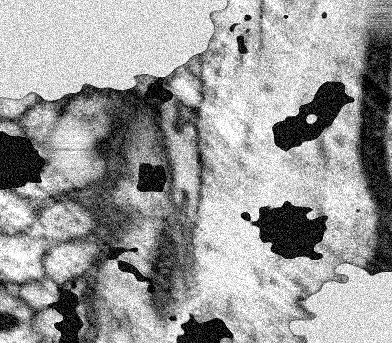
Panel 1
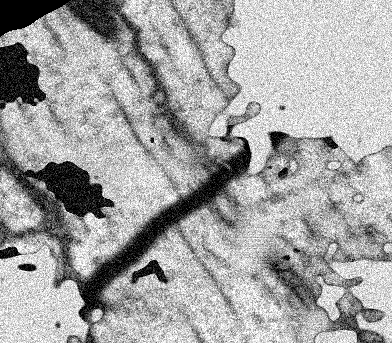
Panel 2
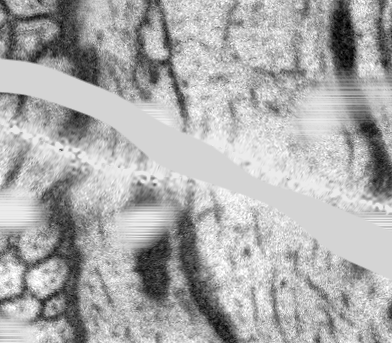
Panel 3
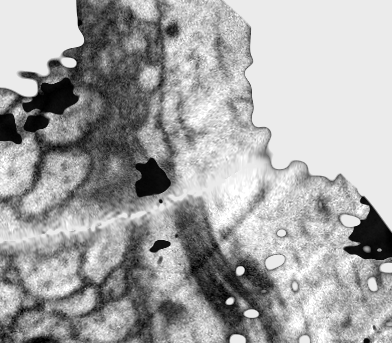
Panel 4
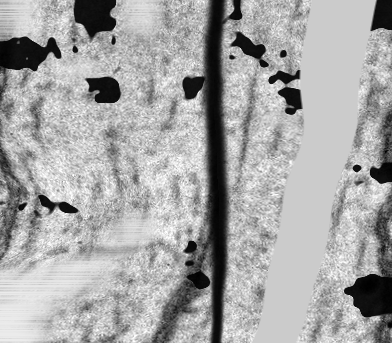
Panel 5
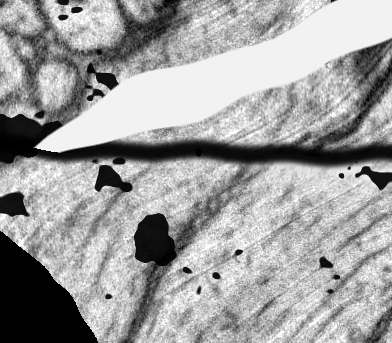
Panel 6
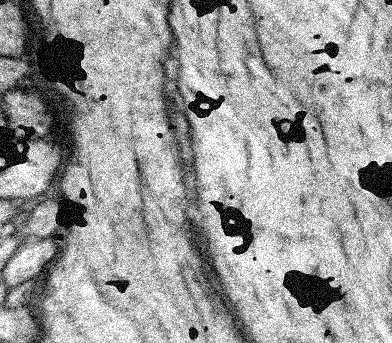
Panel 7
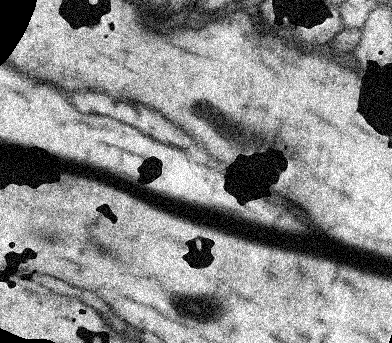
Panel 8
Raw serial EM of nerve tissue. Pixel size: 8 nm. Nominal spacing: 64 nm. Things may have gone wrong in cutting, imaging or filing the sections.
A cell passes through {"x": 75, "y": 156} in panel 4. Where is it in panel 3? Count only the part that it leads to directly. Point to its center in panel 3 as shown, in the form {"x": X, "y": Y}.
{"x": 35, "y": 174}

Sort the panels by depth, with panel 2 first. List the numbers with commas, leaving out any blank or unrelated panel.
2, 5, 6, 7, 8, 3, 1, 4

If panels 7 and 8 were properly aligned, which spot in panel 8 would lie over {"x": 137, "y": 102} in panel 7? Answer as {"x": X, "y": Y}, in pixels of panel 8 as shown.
{"x": 149, "y": 89}

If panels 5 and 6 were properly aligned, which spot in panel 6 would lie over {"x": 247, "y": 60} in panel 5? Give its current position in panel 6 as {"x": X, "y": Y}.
{"x": 264, "y": 122}

